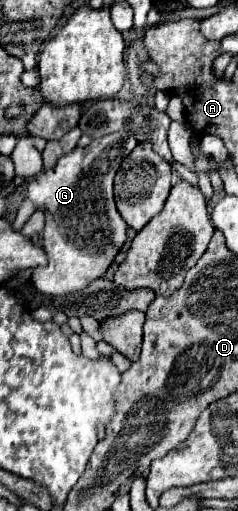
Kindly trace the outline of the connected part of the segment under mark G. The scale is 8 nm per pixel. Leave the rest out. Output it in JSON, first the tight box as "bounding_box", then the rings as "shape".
{"bounding_box":[27,128,137,296],"shape":[[[123,128],[115,134],[91,140],[87,148],[75,148],[71,154],[59,158],[55,168],[41,172],[37,178],[29,182],[27,200],[31,200],[37,210],[45,212],[45,230],[41,238],[43,238],[43,250],[47,254],[47,264],[37,266],[31,276],[31,284],[41,294],[65,296],[69,292],[83,290],[93,280],[101,278],[105,270],[111,266],[115,254],[119,252],[119,248],[127,238],[127,224],[117,212],[113,200],[113,178],[123,158],[129,156],[135,146],[137,146],[135,132],[131,128]]]}

